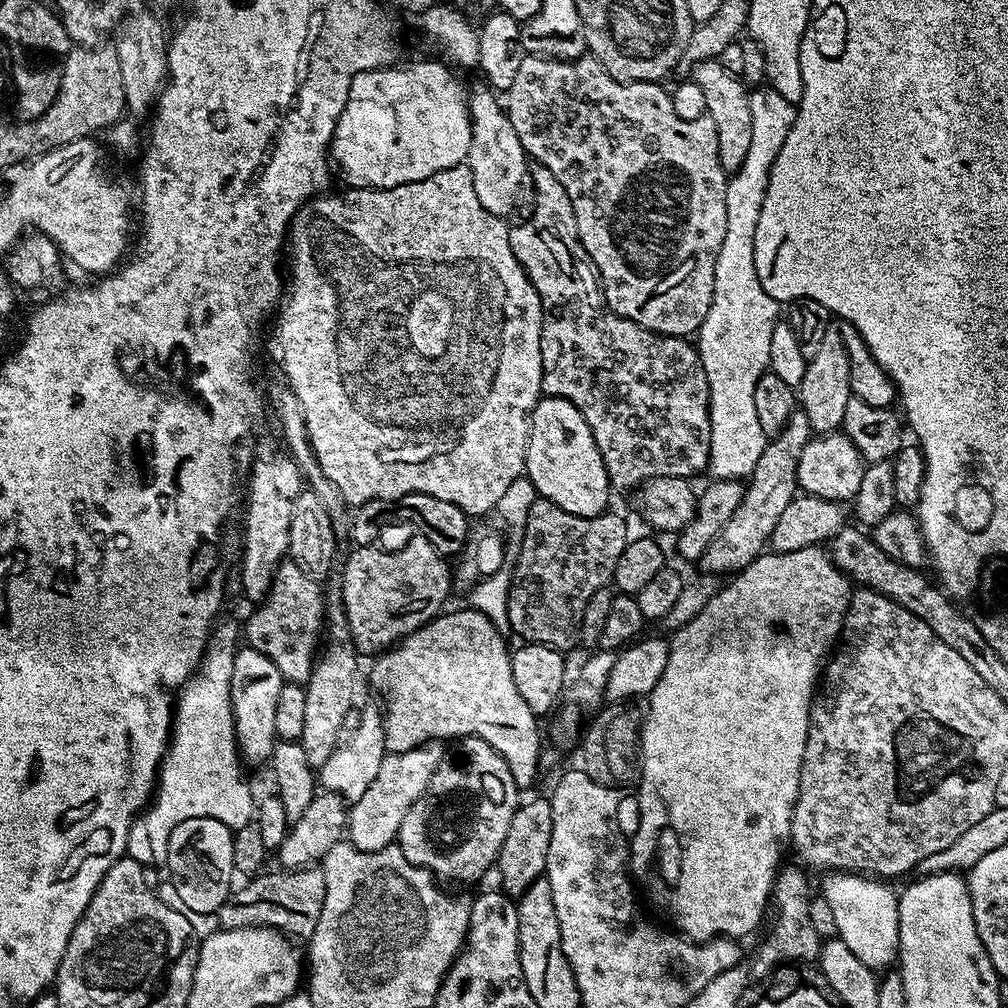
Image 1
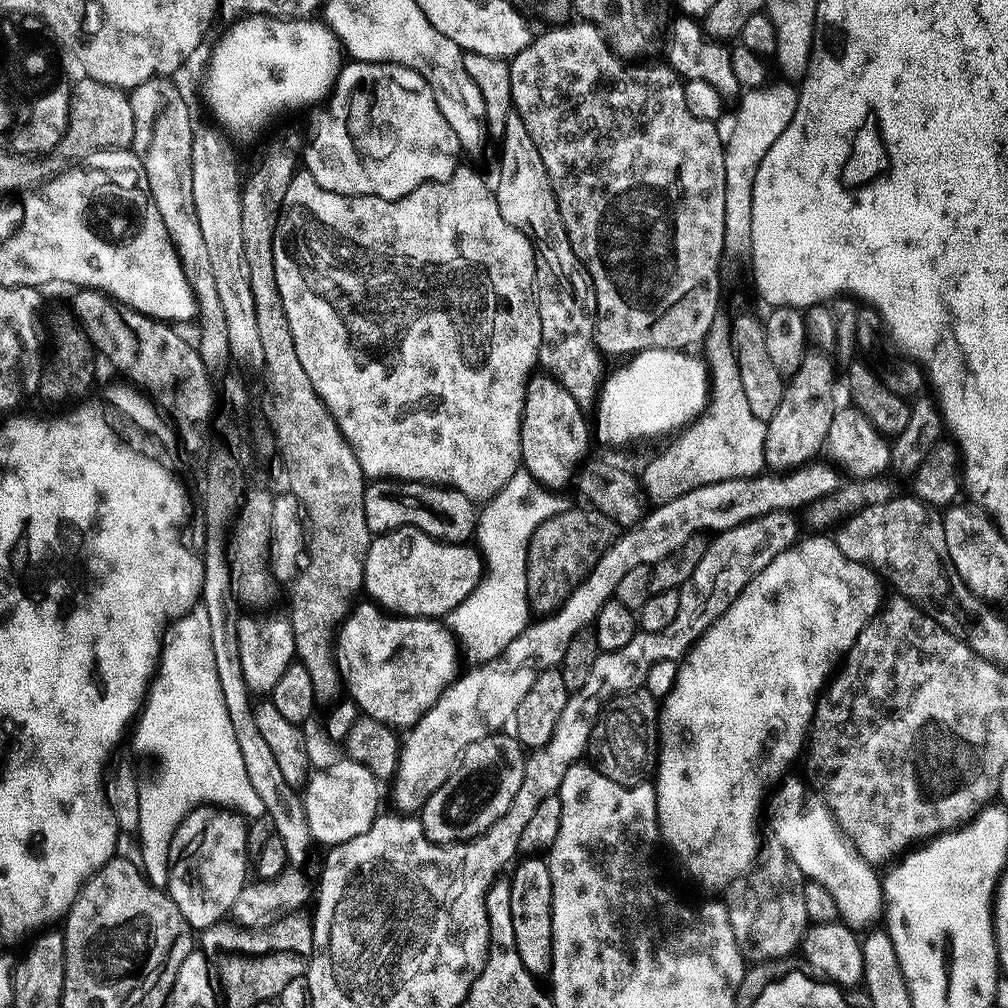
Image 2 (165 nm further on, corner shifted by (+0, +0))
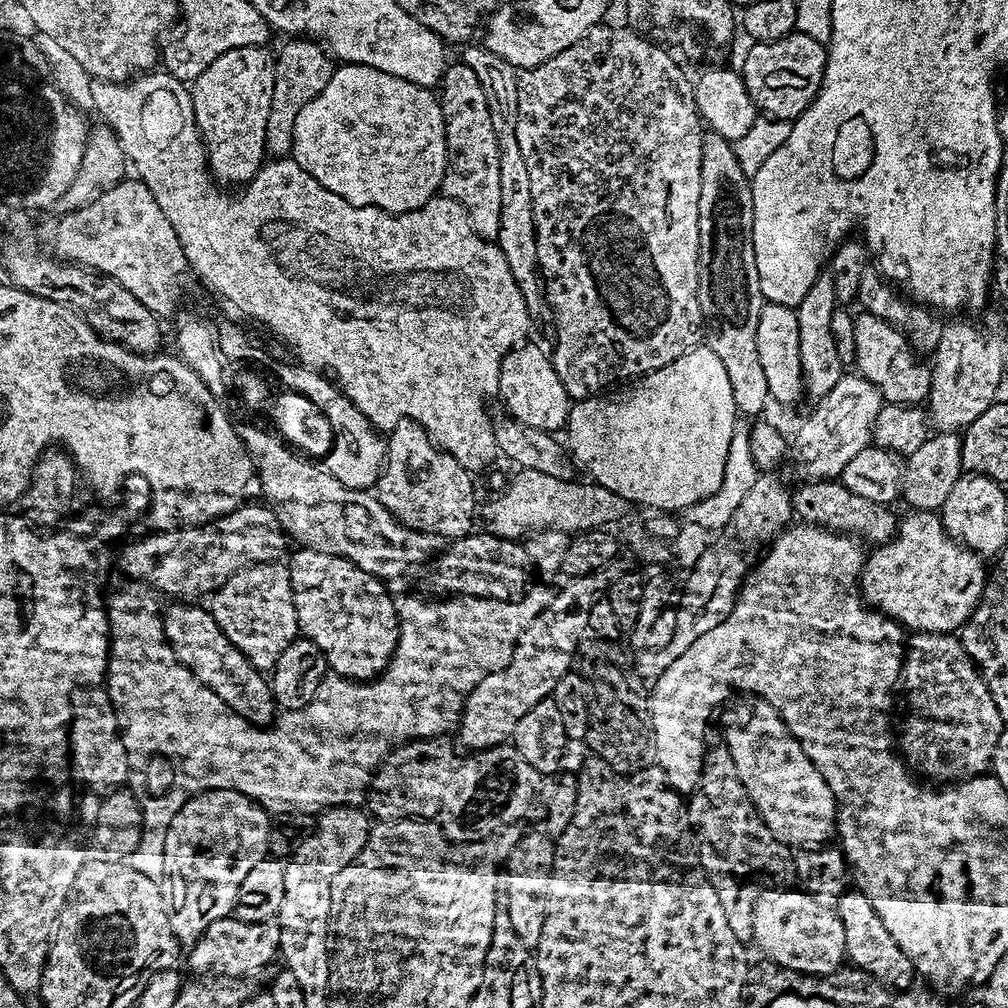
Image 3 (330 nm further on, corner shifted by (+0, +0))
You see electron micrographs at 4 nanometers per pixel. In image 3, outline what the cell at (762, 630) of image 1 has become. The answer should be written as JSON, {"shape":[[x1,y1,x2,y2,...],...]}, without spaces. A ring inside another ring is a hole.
{"shape":[[916,512,915,514,908,514,908,516,901,521,898,535,886,544,873,547,867,553,864,561,864,571,860,574,860,582,858,585,859,595,862,597,865,604,869,608,875,608,876,611,882,613,883,616,888,616,892,620,900,621,905,629,912,632,942,632,945,634,956,634,963,629,964,625,969,623,975,617,978,609,981,607,984,598,984,586,986,583,986,564,981,557,977,556,975,552,964,547,963,544,957,544,955,540,949,536,947,530,944,528,944,523,940,521,939,515,936,512]]}

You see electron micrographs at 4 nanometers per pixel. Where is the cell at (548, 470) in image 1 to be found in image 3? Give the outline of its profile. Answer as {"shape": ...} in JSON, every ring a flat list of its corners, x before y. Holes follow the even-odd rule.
{"shape":[[521,342,509,350,502,358,498,386,499,399,508,407,507,415,511,419,522,422,526,426,534,426,534,430,542,430,553,434,559,433,568,423,570,397,568,391,558,378,547,351,544,352,536,344]]}

